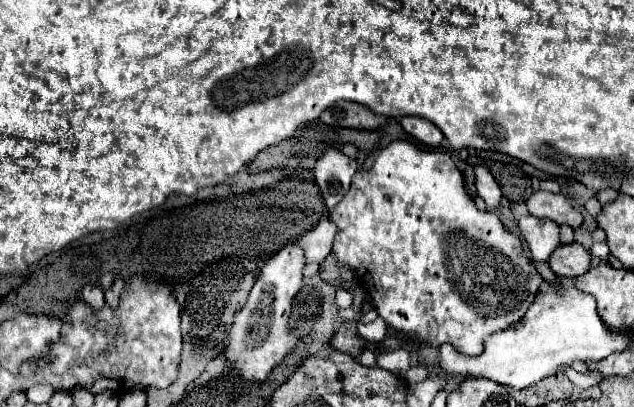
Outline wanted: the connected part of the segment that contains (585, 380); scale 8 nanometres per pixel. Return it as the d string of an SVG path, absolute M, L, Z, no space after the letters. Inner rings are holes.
M563 367L561 373L563 373L573 384L583 389L598 385L603 380L602 376L596 374L596 372L582 374L575 371L572 367Z

